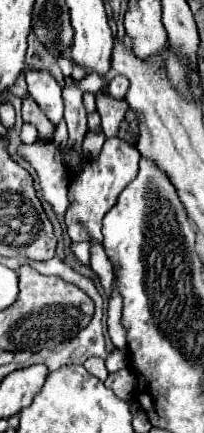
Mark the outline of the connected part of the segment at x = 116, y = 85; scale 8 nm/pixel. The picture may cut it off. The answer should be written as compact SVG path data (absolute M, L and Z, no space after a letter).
M118 75L118 77L108 85L108 93L110 93L114 99L124 99L126 91L128 91L128 79L122 77L122 75Z

